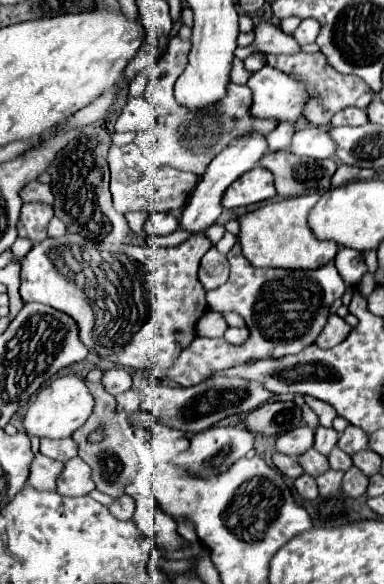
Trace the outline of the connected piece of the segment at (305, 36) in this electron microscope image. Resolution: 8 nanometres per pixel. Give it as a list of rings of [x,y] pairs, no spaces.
[[[306,18],[300,22],[298,30],[294,32],[294,38],[298,40],[300,46],[304,46],[304,44],[312,44],[318,38],[318,34],[320,34],[320,24],[314,18]]]

